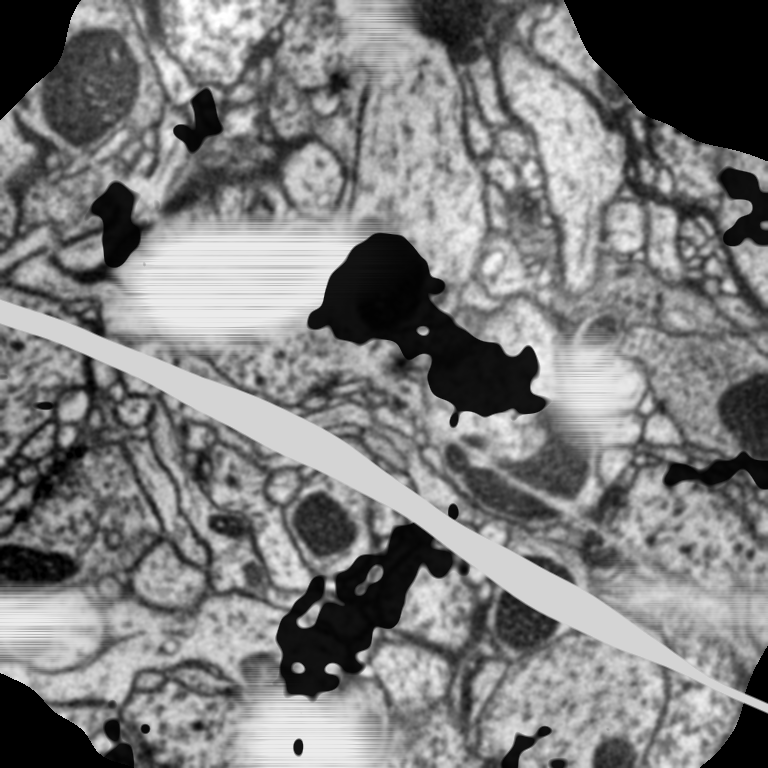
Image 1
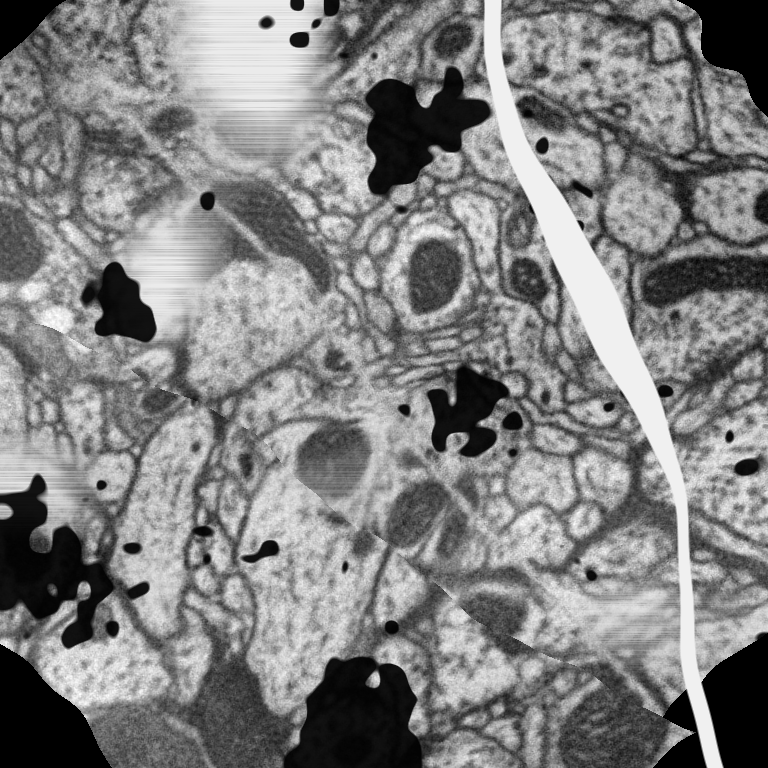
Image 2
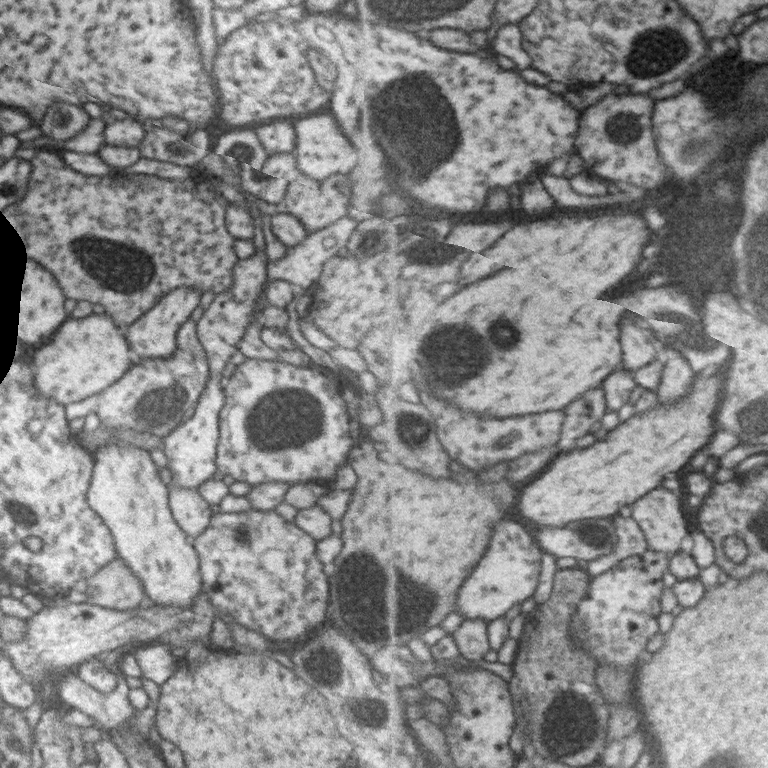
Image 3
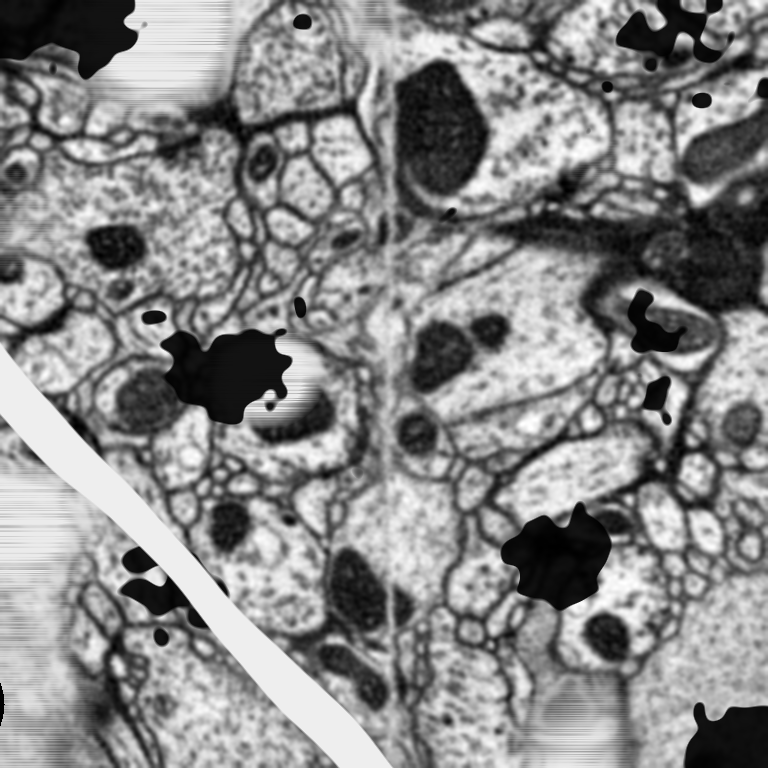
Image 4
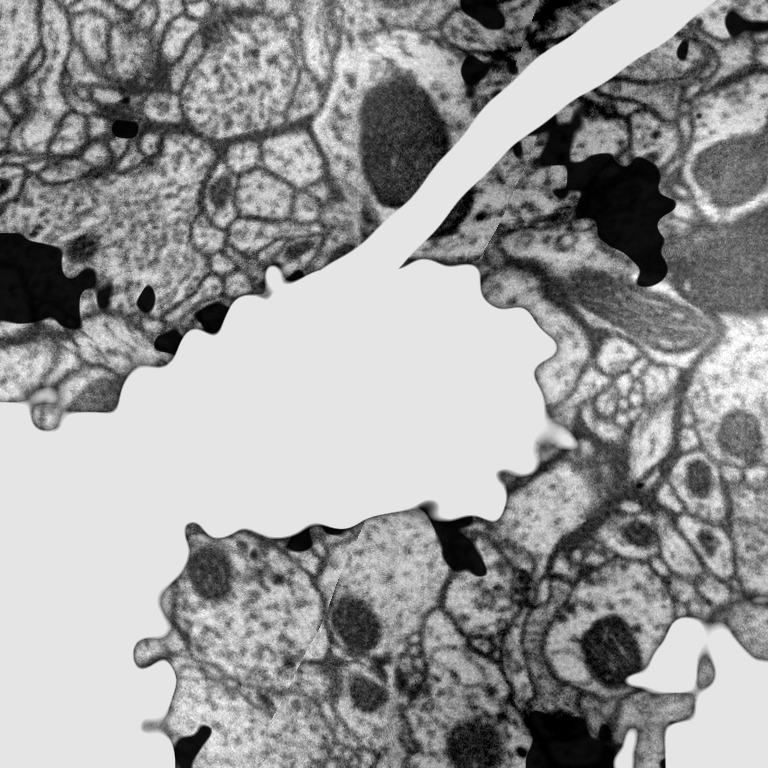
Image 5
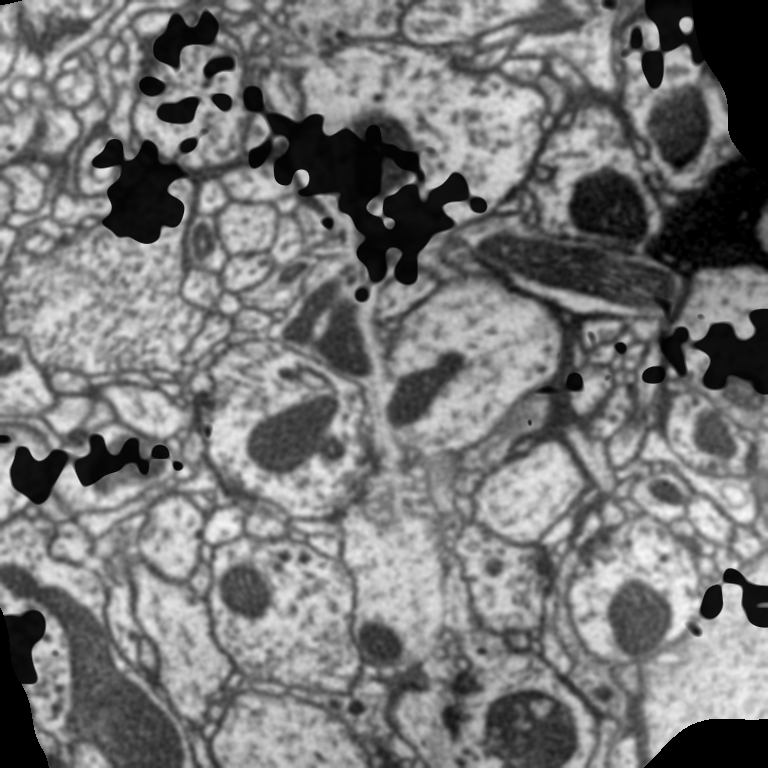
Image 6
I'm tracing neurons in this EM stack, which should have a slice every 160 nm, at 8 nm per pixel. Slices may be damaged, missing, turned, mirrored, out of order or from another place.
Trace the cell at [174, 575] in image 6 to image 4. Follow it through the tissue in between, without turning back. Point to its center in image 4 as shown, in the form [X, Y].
[181, 452]

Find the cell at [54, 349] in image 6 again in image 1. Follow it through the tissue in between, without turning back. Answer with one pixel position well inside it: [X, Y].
[63, 540]

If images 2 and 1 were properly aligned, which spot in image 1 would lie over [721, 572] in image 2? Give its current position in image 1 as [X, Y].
[7, 260]

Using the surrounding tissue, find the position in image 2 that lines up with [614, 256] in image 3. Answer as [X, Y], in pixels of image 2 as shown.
[276, 649]

